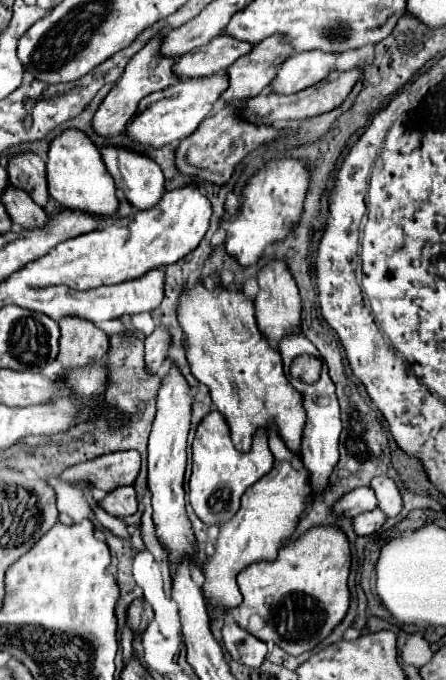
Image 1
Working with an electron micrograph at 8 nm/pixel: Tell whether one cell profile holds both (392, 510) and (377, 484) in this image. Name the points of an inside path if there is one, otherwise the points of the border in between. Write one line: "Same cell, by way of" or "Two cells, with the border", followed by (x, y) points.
Same cell, by way of (386, 497)

